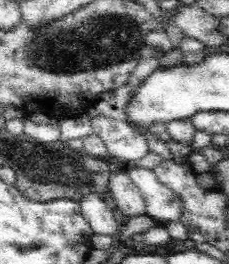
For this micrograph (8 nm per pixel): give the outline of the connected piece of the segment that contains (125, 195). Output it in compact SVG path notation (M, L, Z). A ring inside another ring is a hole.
M117 167L108 184L108 199L127 219L146 215L146 206L139 189L132 183L126 168Z

